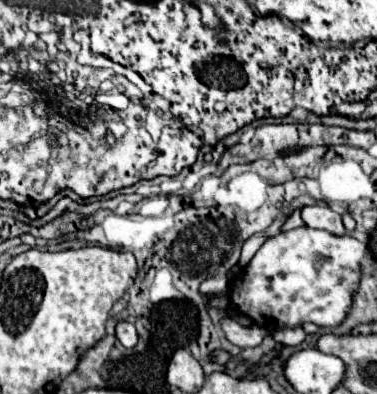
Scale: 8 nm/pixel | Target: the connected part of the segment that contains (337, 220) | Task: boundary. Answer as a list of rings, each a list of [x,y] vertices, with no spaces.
[[[305,206],[301,210],[303,222],[309,228],[317,228],[317,230],[327,230],[335,236],[343,236],[345,234],[345,226],[341,222],[341,216],[337,212],[333,212],[329,206]]]

